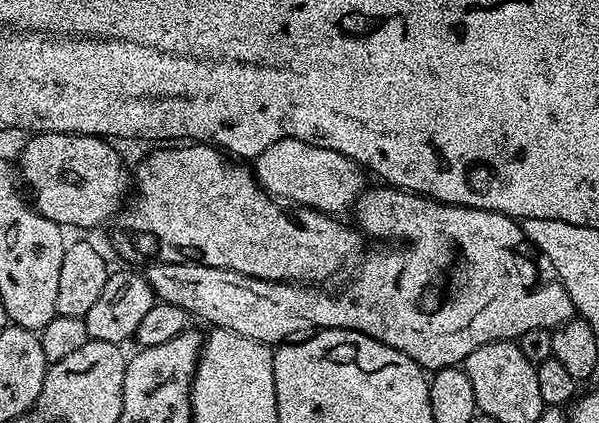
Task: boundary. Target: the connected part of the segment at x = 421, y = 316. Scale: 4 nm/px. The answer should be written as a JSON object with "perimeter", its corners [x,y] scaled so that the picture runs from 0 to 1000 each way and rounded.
{"perimeter":[[[628,437],[634,442],[616,440],[601,454],[599,470],[591,482],[594,499],[593,534],[599,539],[609,558],[621,565],[636,565],[641,574],[669,574],[669,584],[641,584],[636,593],[621,593],[608,612],[608,624],[601,631],[601,643],[594,650],[594,662],[583,678],[569,683],[563,697],[553,697],[548,688],[534,688],[528,674],[503,674],[499,669],[466,669],[464,664],[444,664],[431,655],[417,655],[404,645],[391,645],[384,636],[364,636],[362,631],[346,631],[336,622],[264,622],[255,619],[250,636],[245,634],[244,648],[247,671],[254,678],[254,690],[260,697],[262,709],[284,721],[297,721],[311,730],[316,747],[342,754],[344,761],[354,764],[356,775],[371,783],[389,783],[402,801],[421,801],[427,811],[444,811],[449,816],[466,816],[489,797],[506,794],[509,787],[526,787],[531,783],[549,783],[551,778],[578,778],[579,783],[603,783],[606,792],[624,797],[684,844],[708,870],[710,879],[726,882],[736,877],[740,868],[758,868],[773,861],[791,825],[798,825],[813,811],[831,811],[836,806],[866,804],[866,792],[881,792],[886,783],[920,785],[942,764],[955,761],[962,745],[962,723],[955,716],[955,704],[948,686],[937,674],[935,662],[928,655],[928,641],[922,634],[922,619],[907,610],[900,593],[881,572],[875,558],[873,534],[853,508],[841,508],[835,499],[813,499],[796,489],[763,489],[738,480],[731,470],[710,466],[694,459],[693,452],[674,452],[669,442],[653,437]]]}

